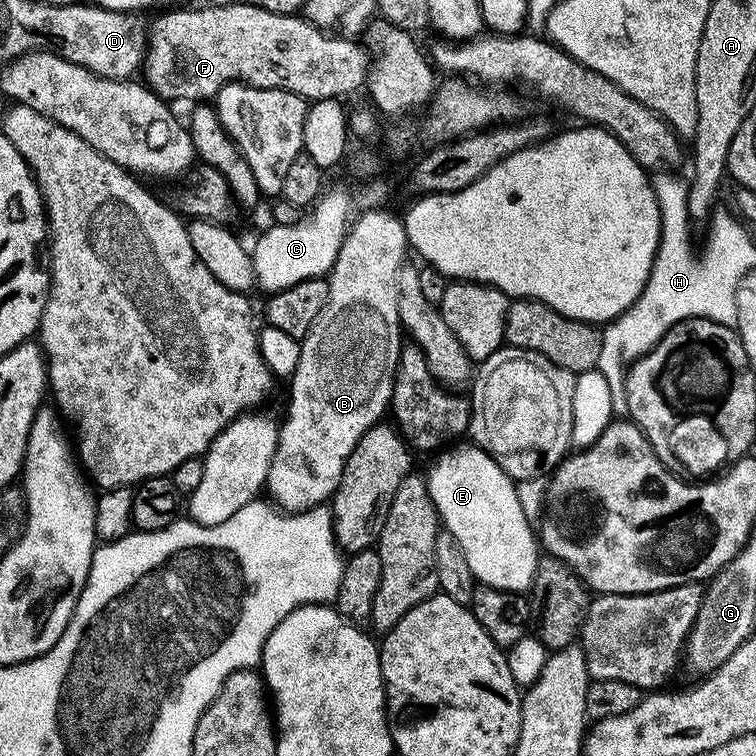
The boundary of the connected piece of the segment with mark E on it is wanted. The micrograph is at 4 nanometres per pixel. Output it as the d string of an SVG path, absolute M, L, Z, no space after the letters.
M471 442L457 443L436 458L432 469L426 472L428 493L441 525L462 546L462 554L466 554L466 563L477 581L503 592L527 593L536 576L538 536L533 525L528 525L512 477L502 471L494 457Z

